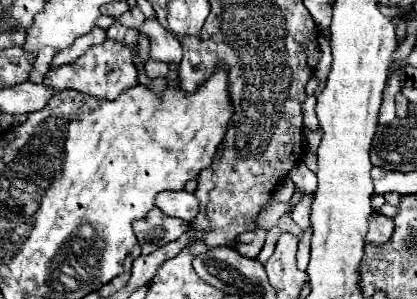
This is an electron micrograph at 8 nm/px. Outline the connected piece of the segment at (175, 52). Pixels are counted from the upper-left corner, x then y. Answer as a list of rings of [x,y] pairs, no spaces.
[[[156,17],[146,19],[140,27],[138,33],[148,33],[148,41],[150,41],[150,59],[154,61],[164,61],[164,63],[180,63],[182,59],[182,45],[178,43],[178,39],[164,29]]]

